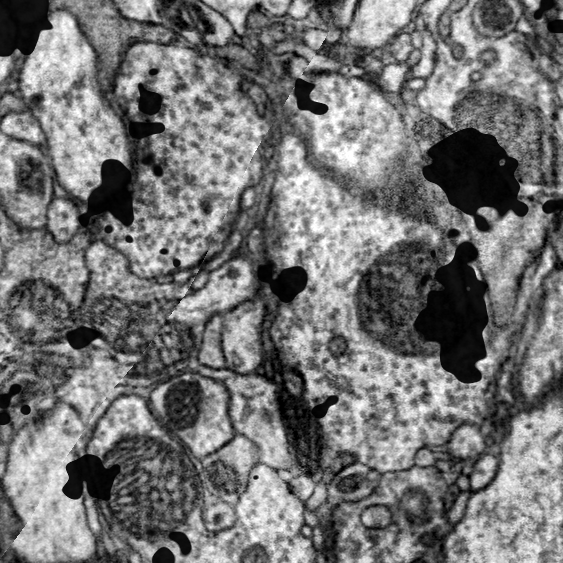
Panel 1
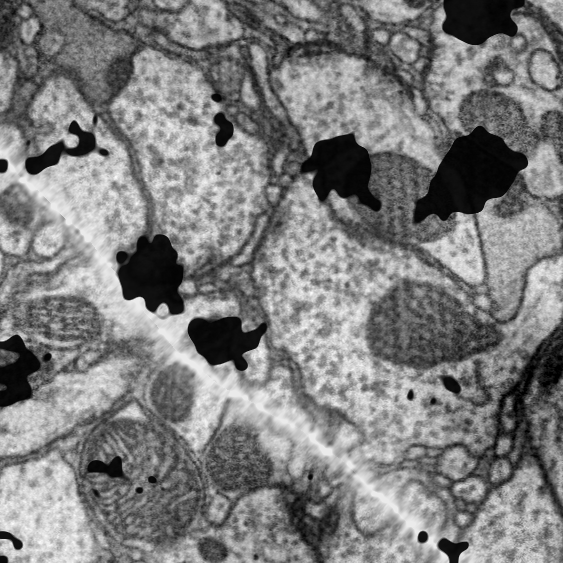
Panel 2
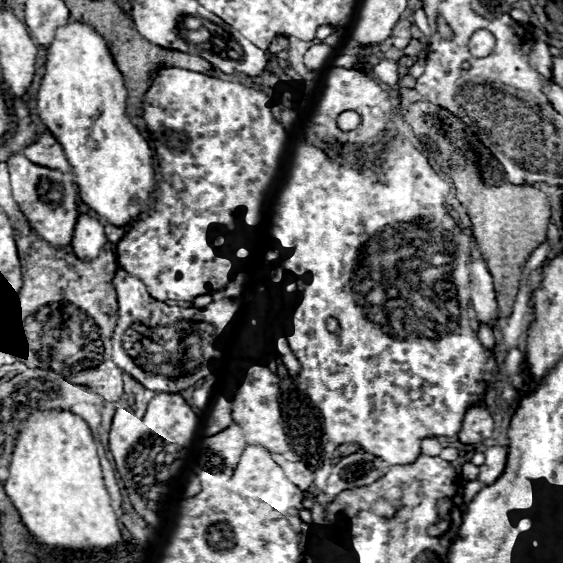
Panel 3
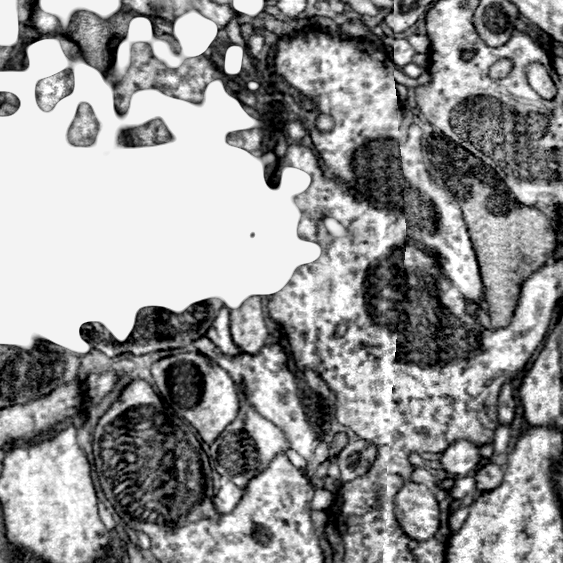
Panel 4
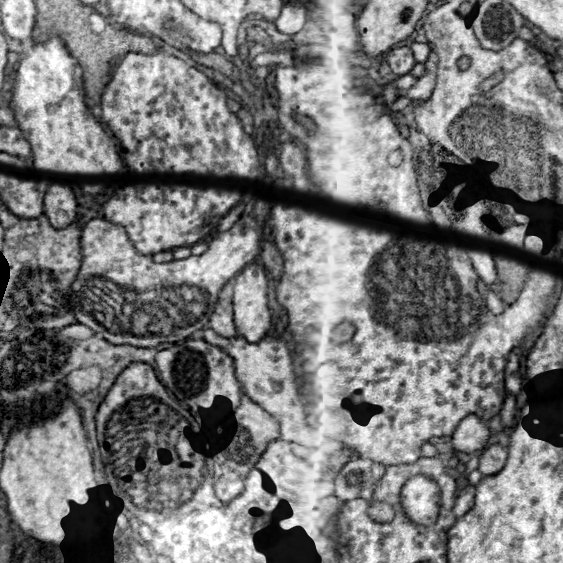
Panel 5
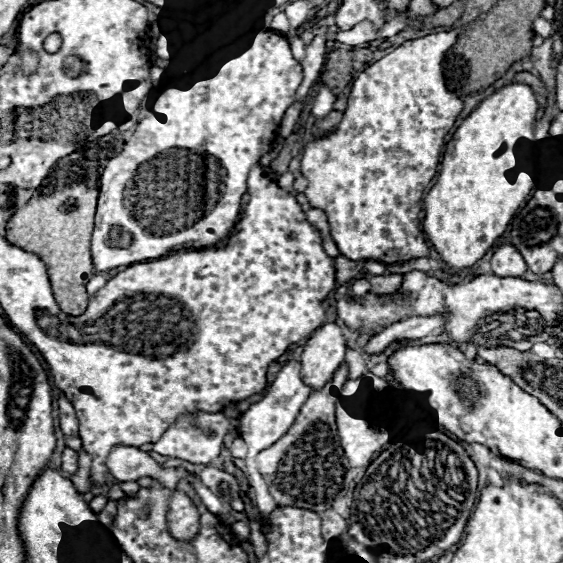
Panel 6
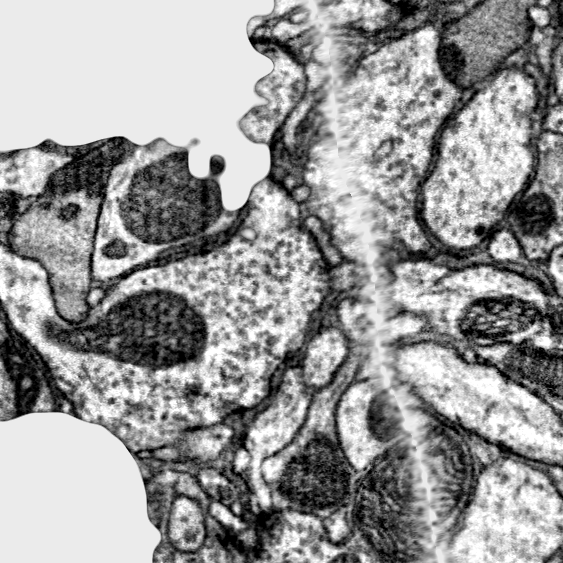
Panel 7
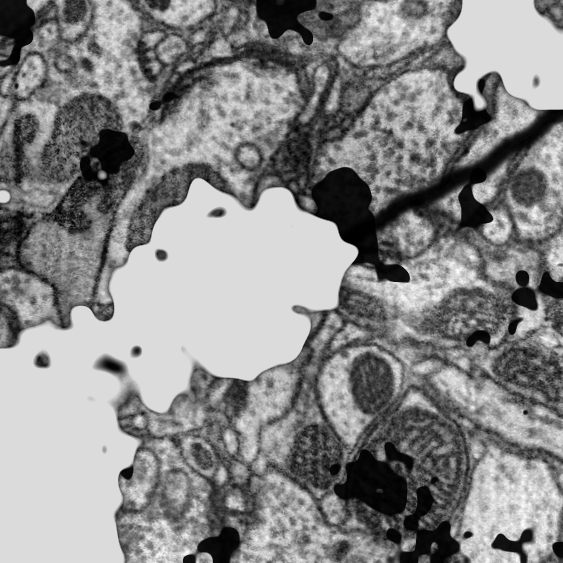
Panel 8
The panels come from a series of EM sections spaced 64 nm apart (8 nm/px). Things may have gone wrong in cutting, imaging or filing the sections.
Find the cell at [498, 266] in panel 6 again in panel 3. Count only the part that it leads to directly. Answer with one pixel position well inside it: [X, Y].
[88, 241]

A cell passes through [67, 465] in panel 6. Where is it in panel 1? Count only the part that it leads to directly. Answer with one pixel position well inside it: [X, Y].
[483, 470]

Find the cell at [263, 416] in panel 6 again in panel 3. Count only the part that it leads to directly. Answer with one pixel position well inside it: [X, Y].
[255, 408]

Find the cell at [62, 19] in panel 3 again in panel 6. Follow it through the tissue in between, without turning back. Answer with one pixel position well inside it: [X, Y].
[544, 29]

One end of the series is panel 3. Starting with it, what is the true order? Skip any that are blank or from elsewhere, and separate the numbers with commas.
3, 1, 5, 4, 8, 2, 7, 6

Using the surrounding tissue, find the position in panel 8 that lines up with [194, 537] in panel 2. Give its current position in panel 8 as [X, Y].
[356, 540]

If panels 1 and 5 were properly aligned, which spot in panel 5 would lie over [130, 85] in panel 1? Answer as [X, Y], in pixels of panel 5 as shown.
[120, 101]

